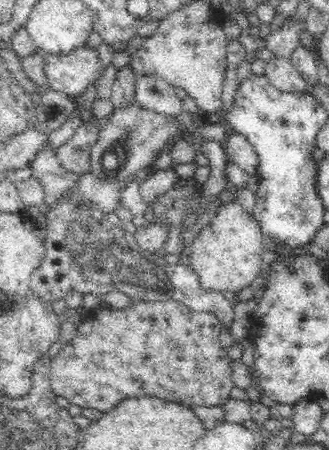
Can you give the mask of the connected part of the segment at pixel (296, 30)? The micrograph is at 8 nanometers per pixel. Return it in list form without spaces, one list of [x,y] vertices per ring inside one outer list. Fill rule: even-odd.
[[[287,18],[278,30],[273,30],[266,36],[265,48],[274,56],[290,59],[292,52],[298,48],[300,32],[306,29],[305,19]]]

